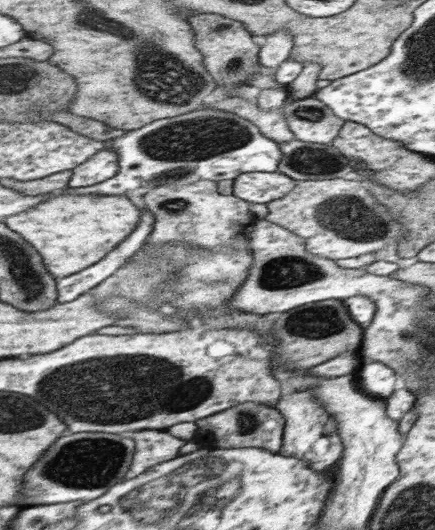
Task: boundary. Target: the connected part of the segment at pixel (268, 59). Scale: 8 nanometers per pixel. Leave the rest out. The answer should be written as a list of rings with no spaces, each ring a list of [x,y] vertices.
[[[277,30],[265,38],[266,44],[259,50],[259,60],[265,71],[274,74],[281,62],[292,55],[293,36],[287,30]]]

